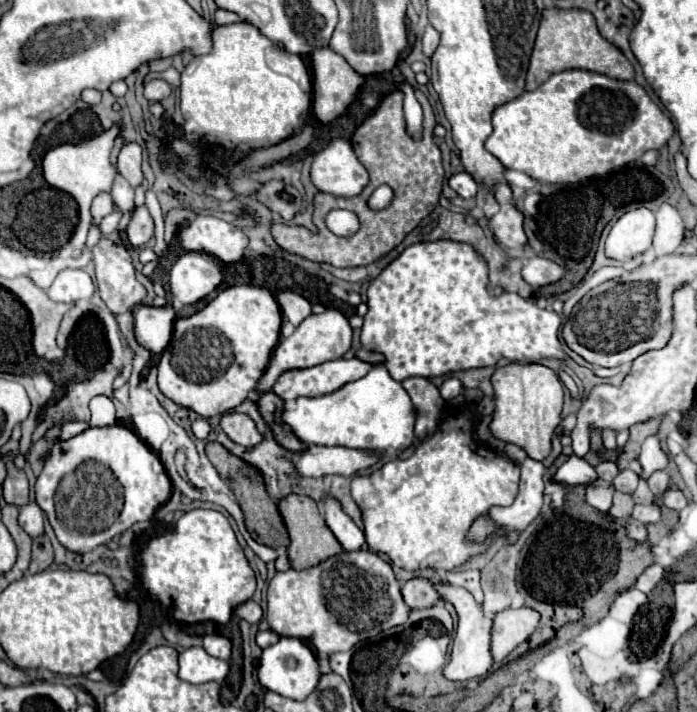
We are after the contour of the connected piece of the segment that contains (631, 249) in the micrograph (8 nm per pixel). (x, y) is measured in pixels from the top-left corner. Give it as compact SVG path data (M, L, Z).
M633 209L619 217L605 241L605 255L615 261L627 261L651 247L655 231L655 213L651 209Z

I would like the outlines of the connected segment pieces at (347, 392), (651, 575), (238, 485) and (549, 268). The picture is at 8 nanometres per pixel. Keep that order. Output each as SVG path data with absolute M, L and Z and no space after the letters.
M385 365L373 367L363 379L347 383L345 387L337 389L335 393L321 395L321 397L299 397L293 403L285 401L283 403L283 413L281 421L287 423L293 433L297 435L299 441L309 443L309 445L341 445L341 447L351 447L351 449L361 449L361 451L385 451L385 449L407 449L413 443L413 425L415 425L415 409L413 403L403 389L399 381L395 381Z
M651 563L651 565L639 575L635 587L641 589L643 593L649 593L661 579L663 579L663 567L657 565L657 563Z
M211 441L205 445L205 453L209 457L209 461L213 463L213 467L217 469L217 473L221 475L221 479L227 481L227 485L231 487L231 491L235 493L237 497L237 503L239 507L243 509L243 515L245 515L245 525L247 525L247 531L251 533L251 537L267 547L281 547L281 545L287 545L289 543L289 535L287 535L287 529L285 529L285 523L277 511L277 505L269 499L267 491L265 491L265 485L263 485L263 479L261 475L257 475L257 471L253 471L253 467L249 467L245 461L241 461L239 457L235 457L233 453L229 453L223 445L219 445L217 441Z
M531 257L523 265L521 275L531 287L543 287L543 285L559 281L563 277L563 267L559 267L557 263L553 263L549 259L543 259L543 257Z

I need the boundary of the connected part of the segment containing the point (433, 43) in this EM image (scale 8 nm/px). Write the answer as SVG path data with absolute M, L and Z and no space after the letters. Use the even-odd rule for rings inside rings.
M427 27L427 29L425 29L425 35L423 35L423 53L425 53L427 57L431 57L431 55L435 53L437 45L439 45L439 35L437 35L437 31L433 31L433 27Z

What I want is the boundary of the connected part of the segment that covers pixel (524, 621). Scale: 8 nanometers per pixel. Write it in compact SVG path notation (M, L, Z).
M531 607L505 609L495 615L491 629L491 655L495 661L505 659L519 643L523 643L539 623L537 611Z

